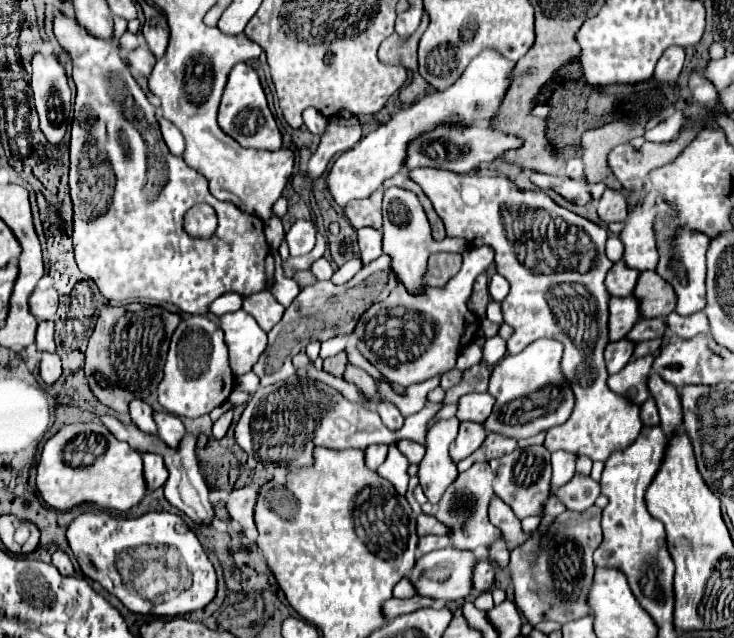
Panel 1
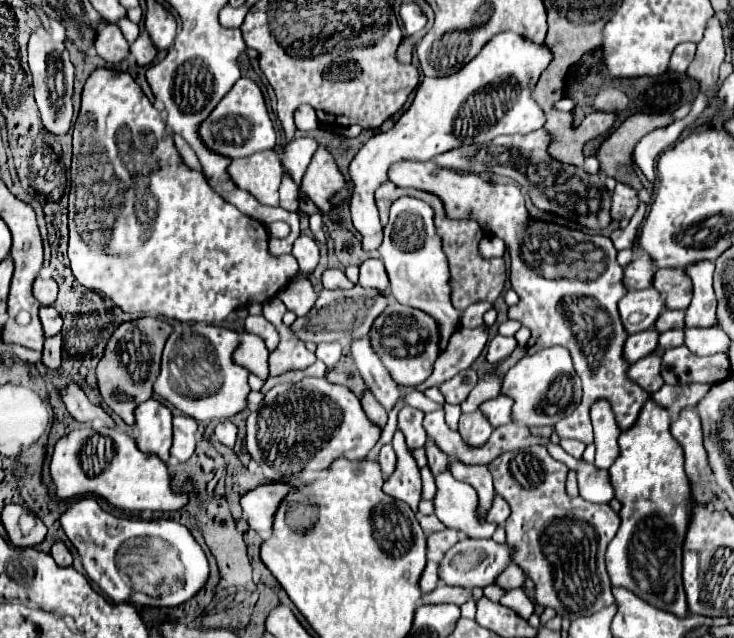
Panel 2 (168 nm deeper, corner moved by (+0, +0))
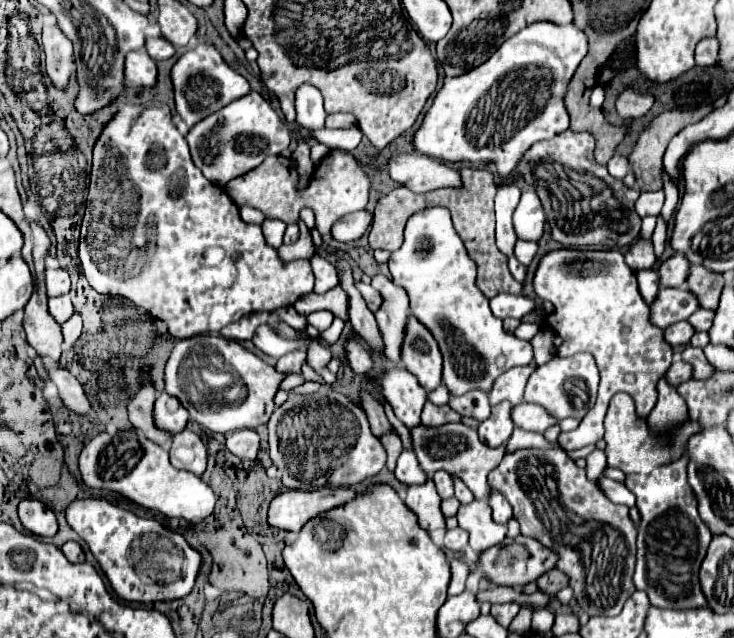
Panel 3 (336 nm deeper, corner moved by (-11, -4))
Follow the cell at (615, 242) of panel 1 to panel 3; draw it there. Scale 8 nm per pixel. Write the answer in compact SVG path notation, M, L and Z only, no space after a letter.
M639 270L637 280L639 280L639 292L643 294L643 300L651 306L651 302L659 292L659 274L655 270Z

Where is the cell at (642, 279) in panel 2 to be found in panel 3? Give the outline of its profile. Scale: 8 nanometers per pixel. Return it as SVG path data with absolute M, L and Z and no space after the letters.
M675 254L669 260L665 260L659 268L659 278L661 278L661 286L663 288L679 288L685 284L687 274L689 274L689 262L687 258L683 258L683 254Z

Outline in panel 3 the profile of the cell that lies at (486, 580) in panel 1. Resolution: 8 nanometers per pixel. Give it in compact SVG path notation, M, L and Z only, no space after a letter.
M549 570L547 574L543 574L541 578L537 578L537 584L539 584L539 590L555 596L561 588L565 588L569 582L567 582L567 576L561 572L561 570Z

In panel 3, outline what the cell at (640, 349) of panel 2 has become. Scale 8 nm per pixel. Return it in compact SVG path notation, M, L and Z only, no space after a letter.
M677 322L665 330L665 340L671 346L683 346L683 344L689 344L693 334L695 334L695 328L689 322Z

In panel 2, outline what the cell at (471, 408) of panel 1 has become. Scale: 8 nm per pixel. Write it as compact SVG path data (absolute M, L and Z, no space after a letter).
M500 394L496 398L490 398L488 402L482 402L478 410L492 422L492 428L498 428L502 424L512 422L510 418L510 408L512 408L512 398Z

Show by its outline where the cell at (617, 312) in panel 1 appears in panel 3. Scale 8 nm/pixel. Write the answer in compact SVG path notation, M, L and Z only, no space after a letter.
M661 288L651 304L651 322L659 328L667 328L675 322L687 320L695 310L699 310L699 300L691 290Z

